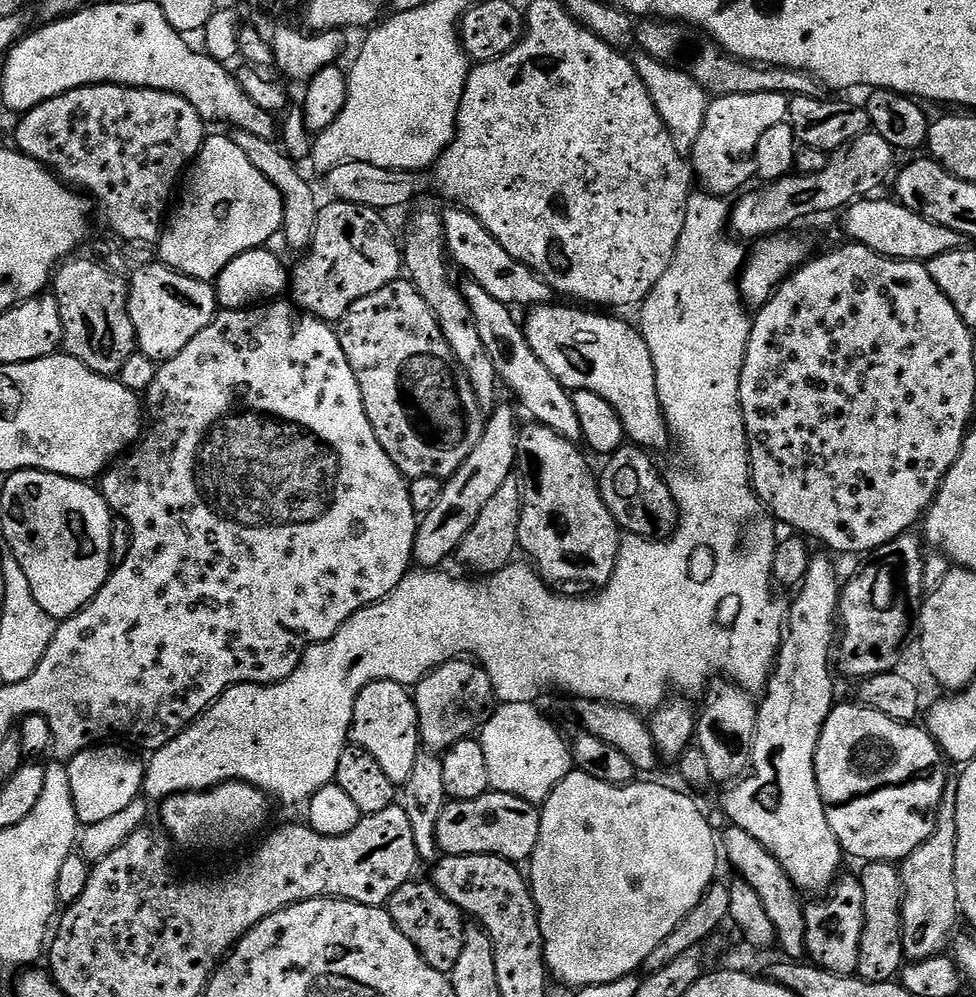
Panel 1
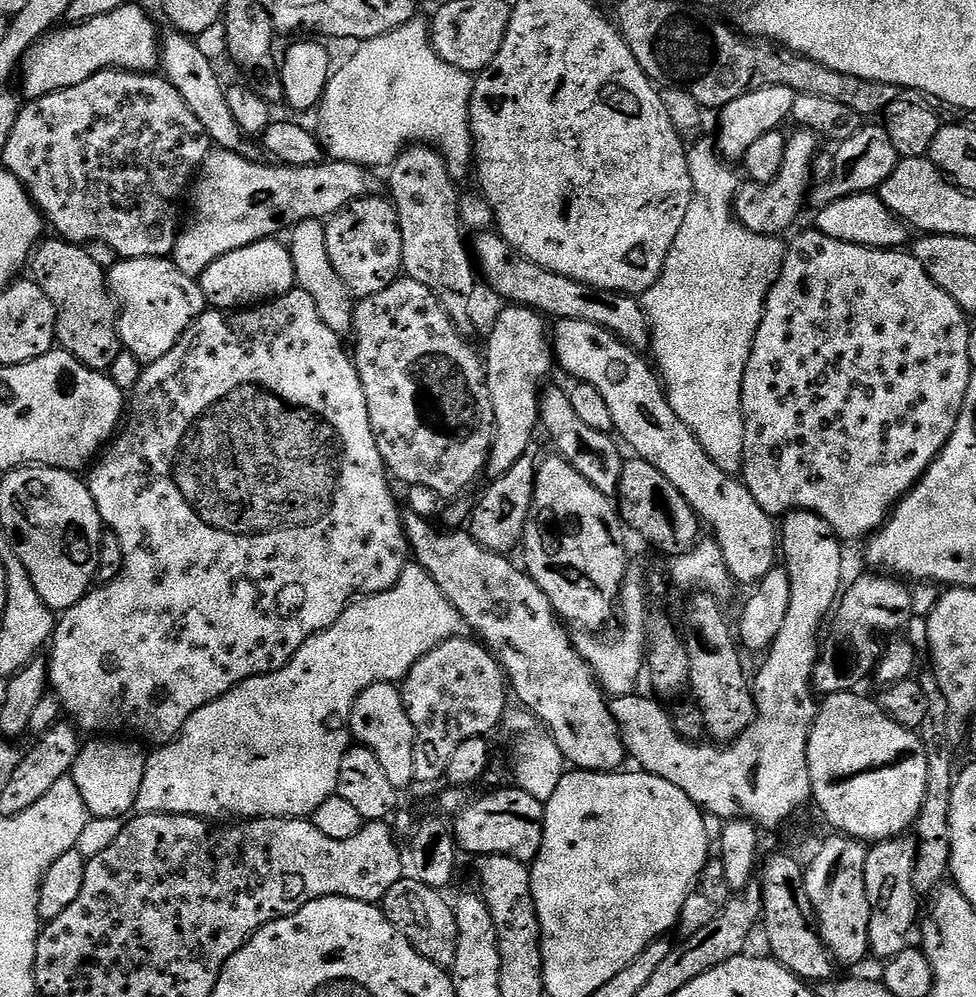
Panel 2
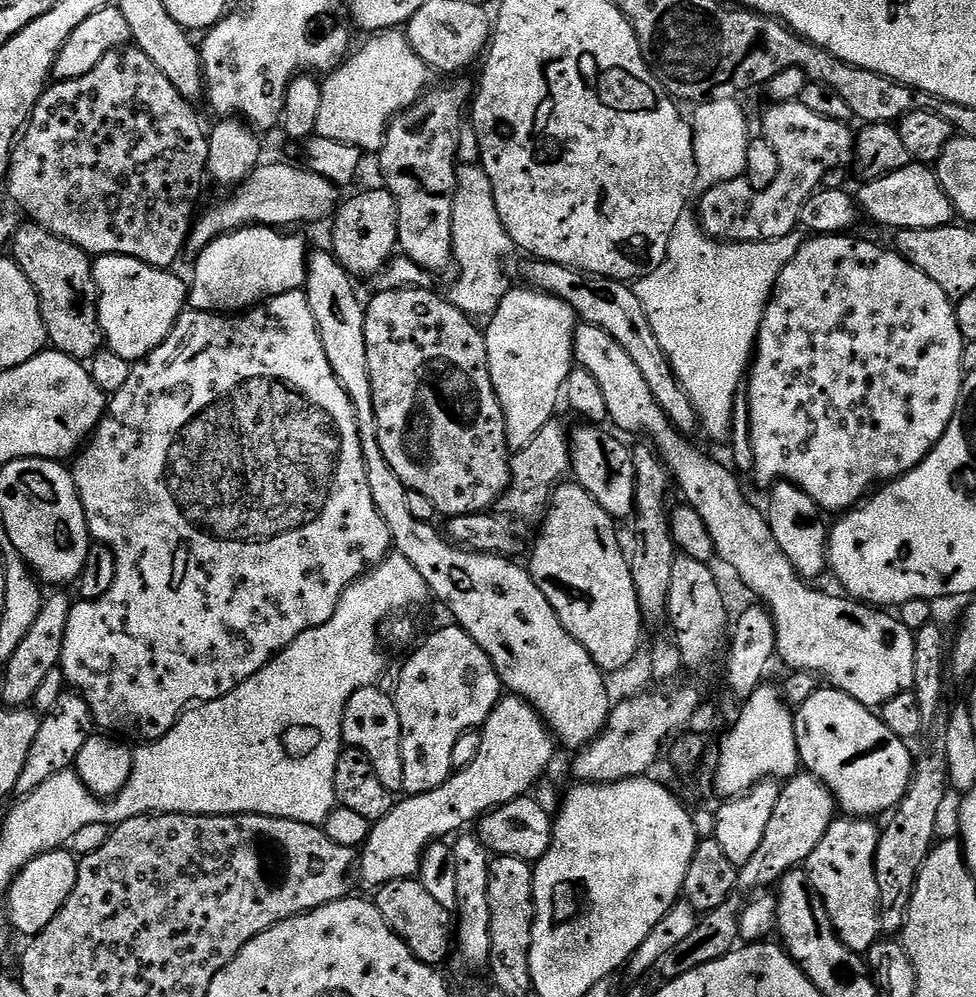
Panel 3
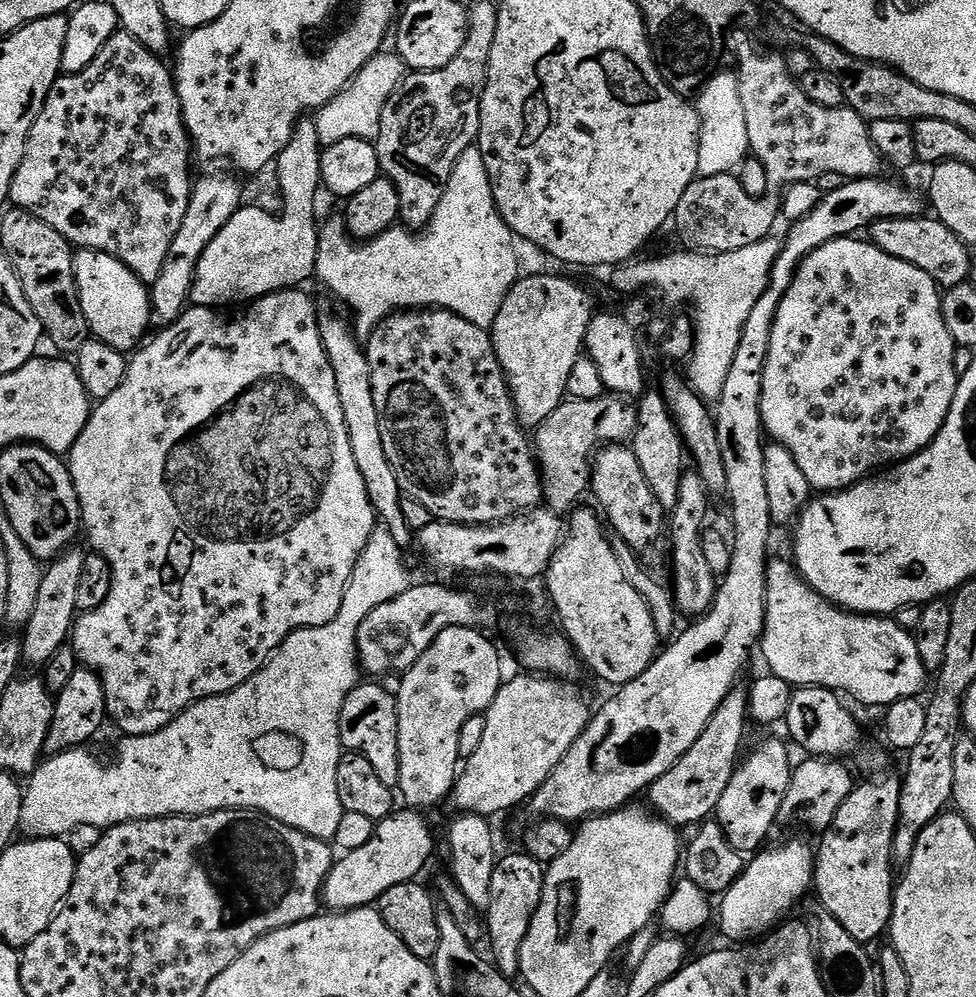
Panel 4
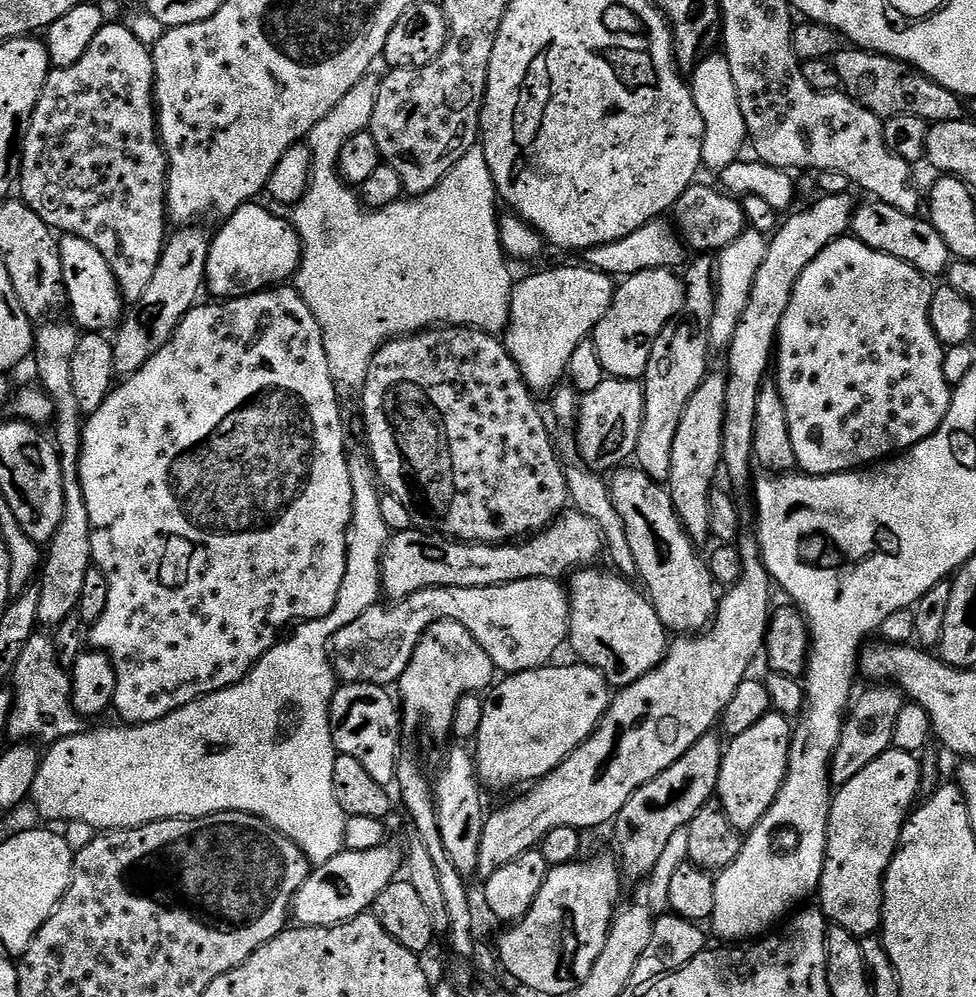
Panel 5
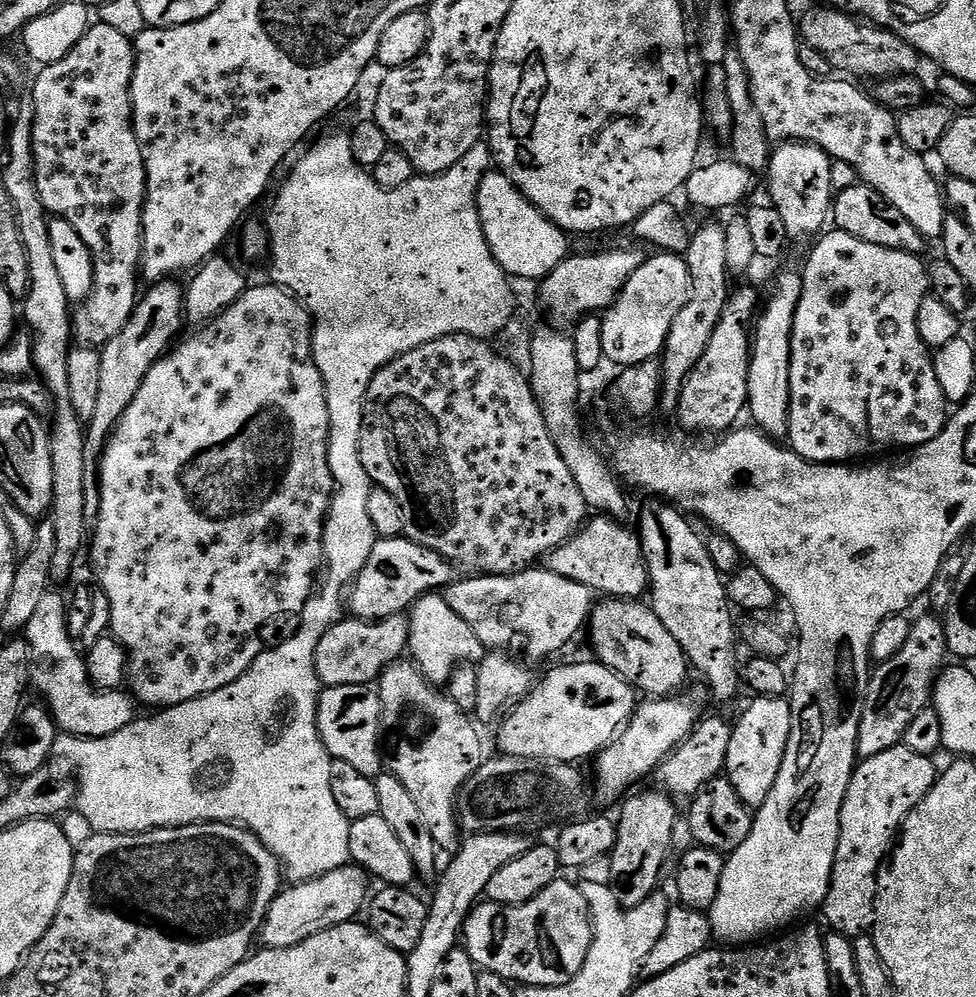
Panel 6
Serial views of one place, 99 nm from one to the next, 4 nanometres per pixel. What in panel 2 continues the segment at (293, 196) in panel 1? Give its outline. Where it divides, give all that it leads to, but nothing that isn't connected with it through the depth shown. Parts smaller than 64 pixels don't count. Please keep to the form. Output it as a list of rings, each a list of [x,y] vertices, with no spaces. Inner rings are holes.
[[[175,30],[163,33],[160,36],[160,68],[164,79],[171,82],[174,90],[178,90],[178,94],[182,94],[182,102],[186,102],[190,110],[194,110],[194,118],[202,122],[202,130],[206,130],[209,141],[216,148],[236,152],[247,160],[259,161],[261,159],[261,145],[255,139],[245,136],[238,122],[234,122],[230,102],[226,102],[225,85],[220,85],[220,76],[216,73],[217,65],[198,50],[193,37],[185,36],[183,32]],[[303,220],[291,229],[292,241],[287,241],[286,247],[294,262],[294,274],[296,275],[296,287],[301,288],[310,298],[314,298],[314,306],[341,338],[347,337],[352,330],[352,314],[354,311],[354,297],[352,289],[338,278],[338,270],[334,270],[334,262],[330,262],[330,250],[326,250],[326,227],[319,220]]]

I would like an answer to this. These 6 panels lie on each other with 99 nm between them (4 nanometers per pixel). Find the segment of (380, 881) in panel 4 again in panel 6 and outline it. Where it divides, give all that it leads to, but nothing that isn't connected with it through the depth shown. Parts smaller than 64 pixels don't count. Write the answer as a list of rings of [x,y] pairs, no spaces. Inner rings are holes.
[[[345,866],[316,876],[312,880],[293,883],[292,888],[285,887],[274,898],[266,914],[263,926],[260,927],[259,939],[264,948],[289,948],[298,946],[306,938],[318,934],[327,928],[355,921],[361,915],[369,895],[364,885],[366,873],[355,866]],[[368,892],[368,893],[367,893]],[[365,895],[365,896],[364,896]]]

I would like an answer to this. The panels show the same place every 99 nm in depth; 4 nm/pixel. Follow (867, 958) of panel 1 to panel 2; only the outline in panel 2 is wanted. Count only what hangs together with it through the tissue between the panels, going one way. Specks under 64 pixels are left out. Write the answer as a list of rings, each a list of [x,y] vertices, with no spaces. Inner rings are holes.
[[[907,835],[896,837],[894,840],[884,840],[876,842],[868,848],[866,858],[866,894],[870,898],[870,953],[877,956],[880,962],[893,960],[898,954],[902,954],[905,948],[909,947],[908,935],[912,932],[912,927],[917,927],[916,911],[920,904],[918,893],[914,886],[914,866],[916,865],[917,841]]]

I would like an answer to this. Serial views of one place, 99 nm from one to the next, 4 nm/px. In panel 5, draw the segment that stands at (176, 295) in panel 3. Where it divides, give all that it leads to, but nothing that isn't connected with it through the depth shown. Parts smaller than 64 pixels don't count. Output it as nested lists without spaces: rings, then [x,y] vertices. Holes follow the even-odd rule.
[[[64,234],[59,237],[59,241],[64,295],[67,307],[72,307],[70,316],[77,329],[101,334],[115,329],[125,315],[126,301],[120,295],[120,282],[114,278],[106,258],[102,258],[102,254],[90,246],[90,242],[77,236]]]

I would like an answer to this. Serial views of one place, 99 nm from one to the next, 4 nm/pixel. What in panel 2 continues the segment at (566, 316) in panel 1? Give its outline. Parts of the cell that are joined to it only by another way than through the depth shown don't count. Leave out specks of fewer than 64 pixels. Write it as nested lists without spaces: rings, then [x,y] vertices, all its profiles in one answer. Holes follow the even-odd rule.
[[[562,320],[555,325],[554,328],[554,339],[552,340],[552,351],[554,353],[555,363],[568,376],[573,376],[573,381],[581,384],[589,384],[594,386],[594,390],[598,390],[598,394],[602,394],[602,398],[606,398],[606,406],[610,406],[610,418],[612,419],[612,426],[615,435],[619,437],[625,445],[629,444],[633,448],[635,455],[641,460],[650,462],[650,466],[654,466],[658,470],[662,470],[662,474],[666,474],[666,478],[670,478],[670,483],[674,485],[674,490],[678,490],[678,494],[682,494],[682,498],[686,498],[688,503],[693,510],[695,510],[697,516],[700,517],[701,521],[705,525],[708,524],[712,527],[711,535],[714,537],[716,544],[722,550],[724,555],[724,561],[728,567],[728,575],[733,581],[741,580],[742,583],[748,584],[747,586],[755,585],[756,581],[761,580],[763,576],[769,572],[771,568],[777,567],[778,564],[778,528],[775,524],[773,517],[766,514],[766,510],[762,510],[762,506],[758,506],[758,502],[754,502],[754,494],[750,494],[750,490],[744,485],[743,479],[737,478],[733,473],[722,470],[714,461],[710,458],[710,454],[706,454],[706,450],[702,446],[702,442],[698,442],[698,438],[694,438],[694,434],[690,430],[690,426],[686,426],[686,422],[682,422],[682,418],[678,418],[678,414],[674,414],[674,410],[670,406],[668,401],[668,394],[664,390],[663,383],[658,379],[657,373],[654,371],[653,365],[648,364],[643,360],[641,353],[635,348],[629,348],[628,345],[623,344],[617,336],[612,335],[604,328],[594,326],[590,322],[574,322],[573,320]]]

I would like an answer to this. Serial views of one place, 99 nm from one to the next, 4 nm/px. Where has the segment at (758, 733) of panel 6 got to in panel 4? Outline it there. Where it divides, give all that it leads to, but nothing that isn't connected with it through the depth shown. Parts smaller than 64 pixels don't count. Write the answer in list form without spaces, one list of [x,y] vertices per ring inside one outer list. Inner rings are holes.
[[[768,740],[765,744],[758,745],[749,756],[747,753],[737,763],[736,772],[730,778],[730,786],[726,786],[726,790],[718,802],[714,813],[715,823],[722,826],[730,846],[734,846],[734,850],[738,850],[741,854],[755,854],[769,843],[768,835],[771,834],[772,828],[774,829],[778,818],[778,810],[782,810],[786,790],[790,790],[790,782],[792,781],[794,760],[788,757],[789,745],[785,744],[780,740]]]

